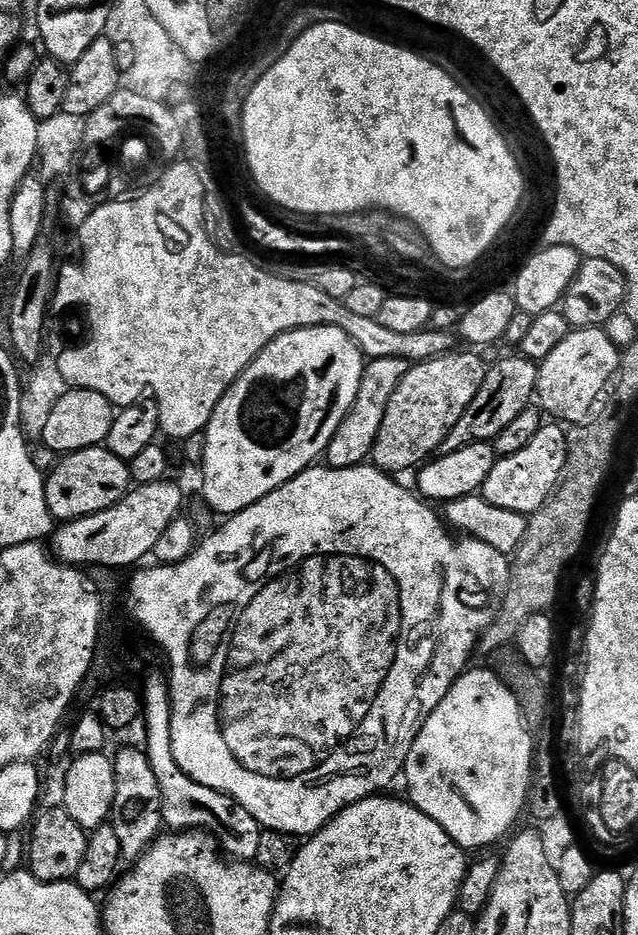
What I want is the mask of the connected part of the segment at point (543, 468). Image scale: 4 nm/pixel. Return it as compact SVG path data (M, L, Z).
M545 423L544 427L538 430L538 434L534 434L534 439L523 450L518 450L518 454L501 456L497 459L494 470L490 470L482 489L484 500L490 502L490 506L514 510L526 517L531 516L555 492L564 474L567 453L567 431L559 423Z

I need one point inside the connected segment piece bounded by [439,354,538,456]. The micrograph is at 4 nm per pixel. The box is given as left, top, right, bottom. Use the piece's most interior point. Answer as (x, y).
(510, 386)

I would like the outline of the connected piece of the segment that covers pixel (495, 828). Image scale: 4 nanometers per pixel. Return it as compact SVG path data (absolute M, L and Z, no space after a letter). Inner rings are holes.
M484 666L474 668L464 671L457 678L454 686L450 686L446 698L442 698L442 702L438 702L436 709L428 715L426 722L422 726L422 730L418 734L418 738L414 738L414 746L410 746L410 754L406 758L402 773L402 780L408 783L409 794L407 793L407 795L410 797L411 803L415 804L418 810L422 810L430 818L434 818L434 822L438 822L438 826L442 826L442 830L446 830L448 837L458 847L465 850L471 850L471 848L488 848L491 844L498 843L504 835L507 837L517 827L517 825L515 826L516 819L519 818L520 812L522 816L522 813L525 811L528 802L528 789L532 787L533 778L534 739L528 730L526 716L520 709L518 698L499 680L495 672L489 671Z

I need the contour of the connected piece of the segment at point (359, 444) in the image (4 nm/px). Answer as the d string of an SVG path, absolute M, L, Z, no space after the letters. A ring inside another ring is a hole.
M378 358L365 363L358 398L354 398L354 406L350 406L338 430L334 430L334 438L330 438L326 453L327 467L356 468L371 457L378 430L382 430L382 418L386 418L386 406L390 406L390 398L394 398L394 390L398 390L398 382L406 378L409 367L408 361L402 358Z

